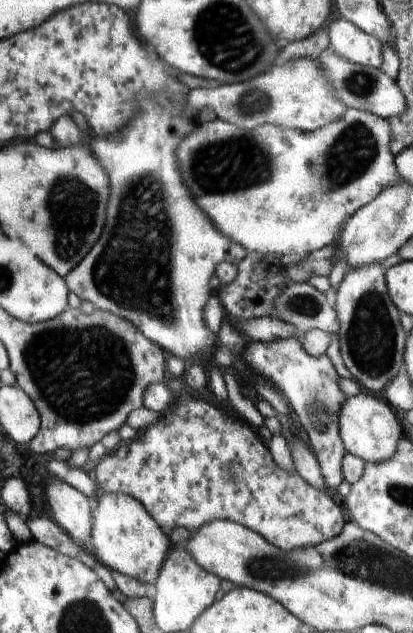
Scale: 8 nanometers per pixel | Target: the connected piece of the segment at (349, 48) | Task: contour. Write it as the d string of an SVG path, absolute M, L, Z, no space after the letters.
M344 18L334 20L326 29L329 49L350 62L365 67L378 68L383 63L383 44L375 36L364 32L352 21Z

